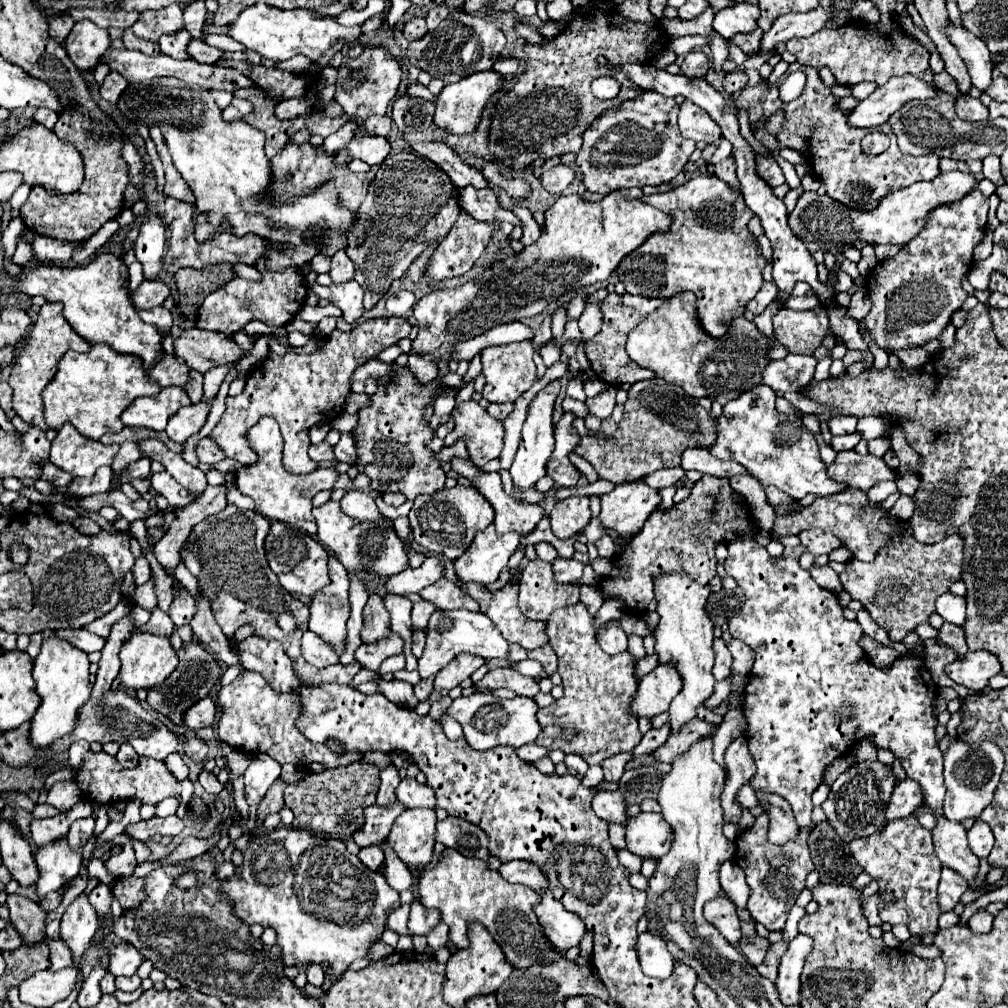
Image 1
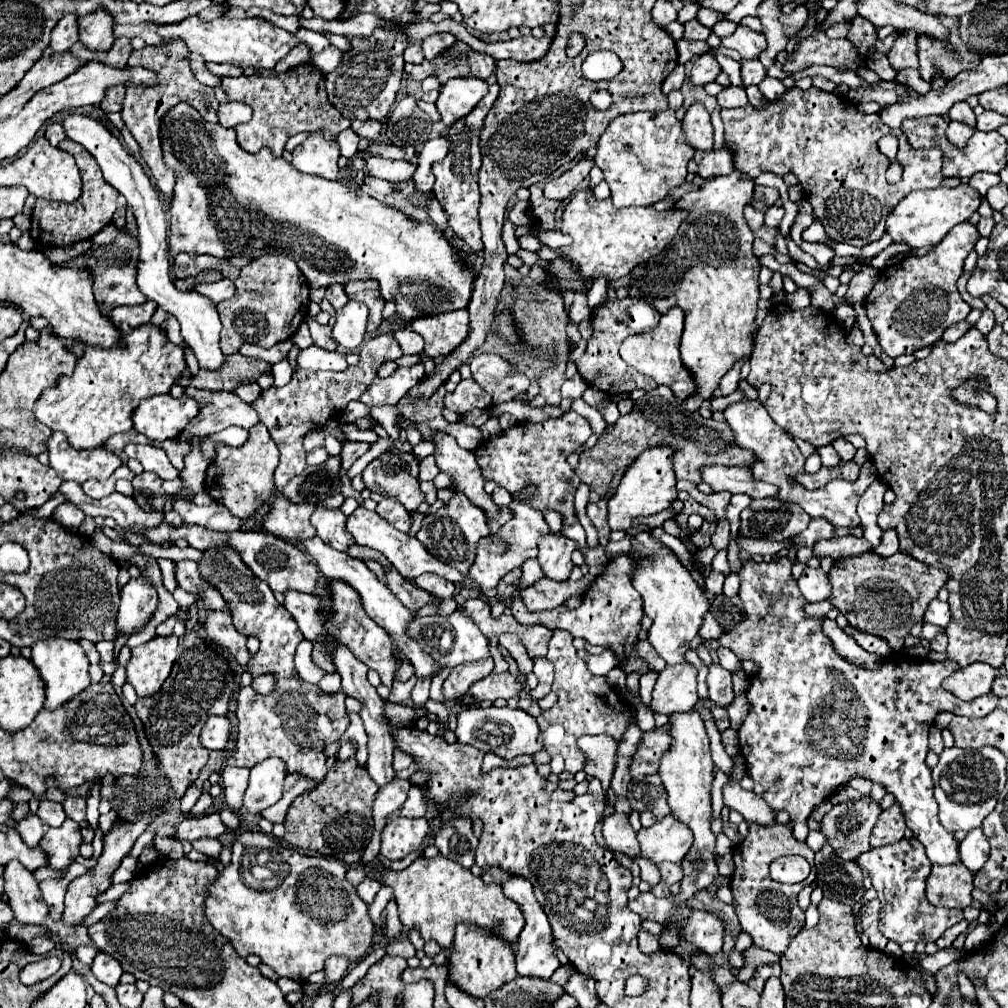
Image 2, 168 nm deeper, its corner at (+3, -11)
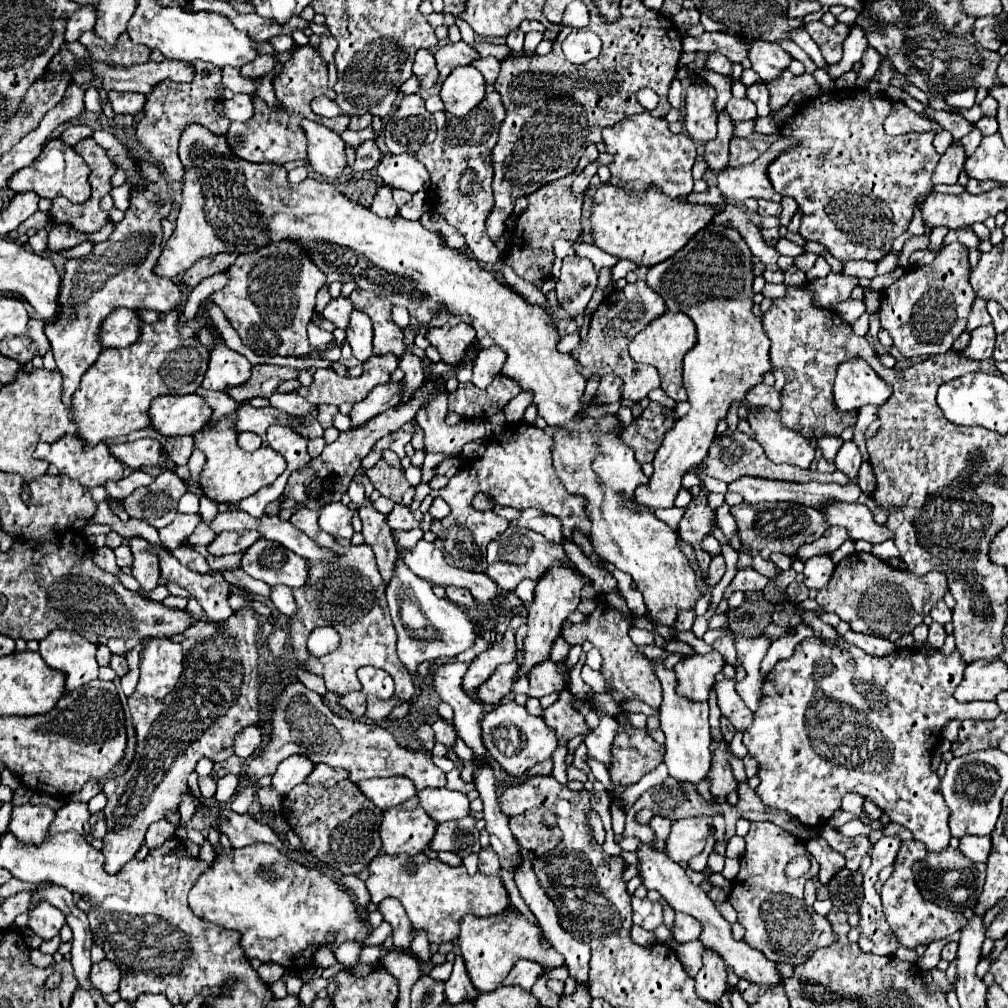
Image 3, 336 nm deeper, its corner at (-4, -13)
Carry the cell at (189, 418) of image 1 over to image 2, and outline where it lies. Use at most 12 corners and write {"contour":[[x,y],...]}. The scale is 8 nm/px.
{"contour":[[187,387],[199,413],[177,437],[191,443],[231,425],[249,429],[257,411],[235,393]]}

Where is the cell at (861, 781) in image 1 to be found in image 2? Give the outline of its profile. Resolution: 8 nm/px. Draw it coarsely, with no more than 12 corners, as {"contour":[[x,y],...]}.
{"contour":[[871,795],[833,805],[821,833],[843,861],[871,849]]}

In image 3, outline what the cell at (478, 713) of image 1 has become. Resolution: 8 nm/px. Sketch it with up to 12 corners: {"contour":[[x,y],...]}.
{"contour":[[516,701],[482,719],[488,757],[510,777],[552,757],[554,729]]}

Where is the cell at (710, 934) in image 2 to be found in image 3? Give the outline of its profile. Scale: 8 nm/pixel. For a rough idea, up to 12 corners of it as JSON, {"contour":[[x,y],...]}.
{"contour":[[676,913],[676,941],[696,941],[702,927],[694,917]]}

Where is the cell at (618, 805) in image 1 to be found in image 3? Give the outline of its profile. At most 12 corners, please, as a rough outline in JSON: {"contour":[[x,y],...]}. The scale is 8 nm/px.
{"contour":[[642,845],[646,889],[702,925],[700,941],[740,977],[784,981],[760,951],[736,941],[702,887],[662,851]]}

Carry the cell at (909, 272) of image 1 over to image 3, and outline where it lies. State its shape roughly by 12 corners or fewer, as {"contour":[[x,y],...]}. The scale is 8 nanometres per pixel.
{"contour":[[942,247],[882,291],[904,357],[950,351],[976,299],[968,249]]}

